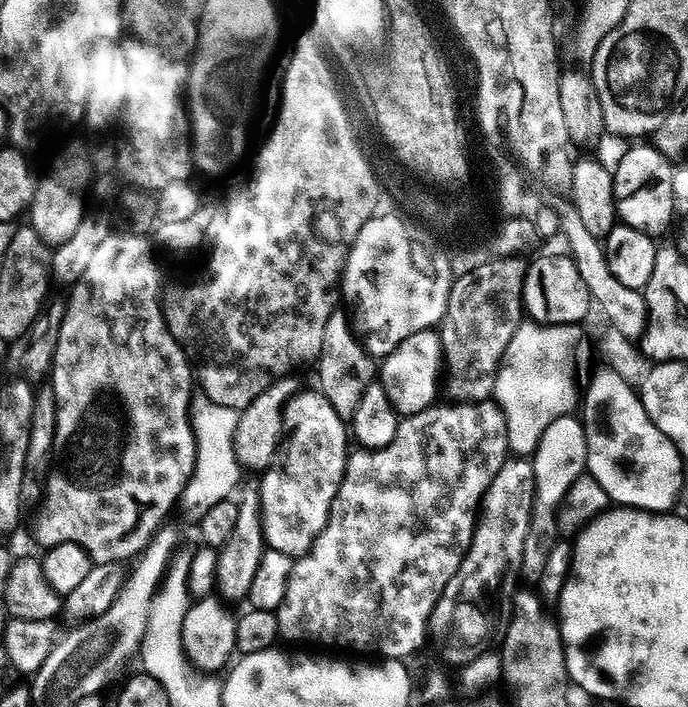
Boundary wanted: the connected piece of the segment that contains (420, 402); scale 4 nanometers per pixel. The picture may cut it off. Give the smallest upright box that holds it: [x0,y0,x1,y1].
[378,329,444,417]

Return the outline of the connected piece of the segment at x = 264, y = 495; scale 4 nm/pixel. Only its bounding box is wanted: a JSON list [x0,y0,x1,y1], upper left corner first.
[258,390,350,557]

